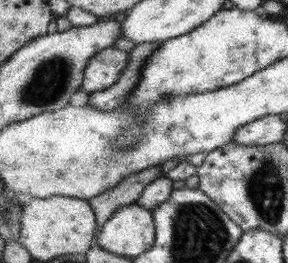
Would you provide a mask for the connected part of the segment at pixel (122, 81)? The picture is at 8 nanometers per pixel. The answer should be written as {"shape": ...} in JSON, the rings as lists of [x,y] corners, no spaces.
{"shape":[[[147,42],[135,45],[129,53],[128,63],[121,71],[120,77],[105,90],[89,93],[89,106],[109,112],[122,108],[131,91],[139,82],[144,60],[159,48],[161,42]]]}

